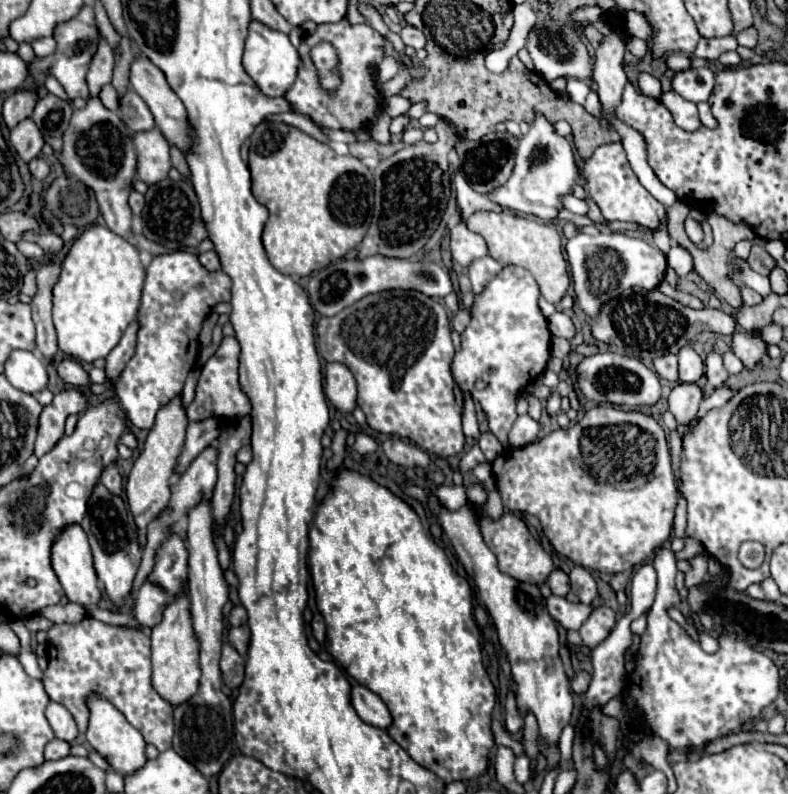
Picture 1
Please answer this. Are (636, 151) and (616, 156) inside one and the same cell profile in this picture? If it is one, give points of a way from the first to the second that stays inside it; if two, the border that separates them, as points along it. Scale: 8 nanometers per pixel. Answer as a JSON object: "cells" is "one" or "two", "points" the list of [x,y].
{"cells":"two","points":[[620,141],[624,145],[624,150],[626,150],[628,162],[630,162],[630,166],[638,180],[642,183],[642,186],[667,209]]}

